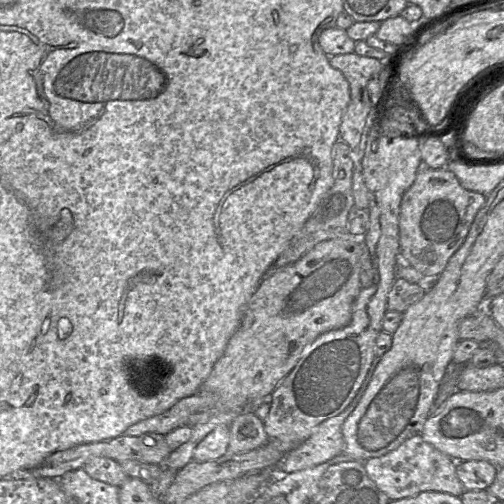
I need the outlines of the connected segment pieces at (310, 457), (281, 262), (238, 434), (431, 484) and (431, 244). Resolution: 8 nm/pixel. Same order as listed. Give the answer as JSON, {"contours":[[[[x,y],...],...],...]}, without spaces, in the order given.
{"contours":[[[[375,357],[366,378],[352,402],[340,414],[322,422],[298,448],[286,454],[277,467],[280,474],[290,474],[326,462],[344,451],[342,425],[351,415],[372,380],[380,357]]],[[[339,139],[333,146],[332,158],[333,186],[322,196],[314,213],[306,221],[301,230],[290,240],[287,247],[278,256],[265,275],[273,275],[280,268],[295,263],[323,241],[341,237],[347,233],[365,235],[367,232],[370,223],[369,212],[354,205],[352,192],[353,151],[346,142]]],[[[253,411],[237,416],[230,425],[230,442],[226,454],[240,454],[258,449],[268,442],[264,421]]],[[[421,434],[415,435],[398,448],[364,462],[368,476],[390,501],[414,497],[424,491],[438,491],[461,496],[465,488],[457,477],[456,461],[426,442]]],[[[447,168],[418,171],[414,183],[403,195],[400,205],[400,259],[424,276],[441,275],[452,255],[464,243],[475,216],[486,203],[486,199],[481,193],[462,187],[457,176]]]]}

